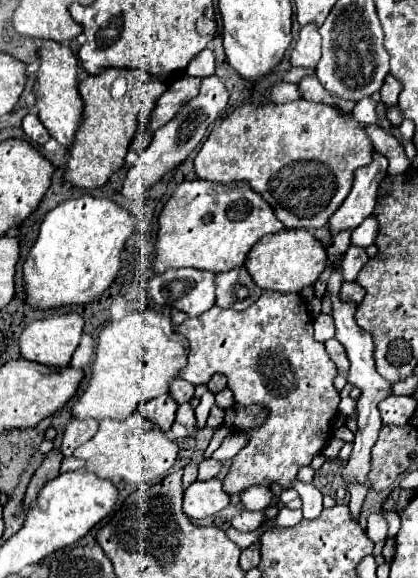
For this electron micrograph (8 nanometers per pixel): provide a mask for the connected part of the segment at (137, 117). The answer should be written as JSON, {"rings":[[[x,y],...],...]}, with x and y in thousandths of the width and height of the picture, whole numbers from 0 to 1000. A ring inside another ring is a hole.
{"rings":[[[246,118],[237,128],[208,131],[189,145],[189,163],[203,176],[199,218],[184,232],[179,253],[170,253],[165,260],[165,284],[156,308],[184,325],[246,322],[261,311],[261,304],[289,291],[299,266],[337,221],[337,211],[356,208],[371,176],[395,156],[400,149],[376,131],[361,131],[328,118]],[[285,128],[304,135],[304,163],[289,173],[270,176],[266,145]]]}

